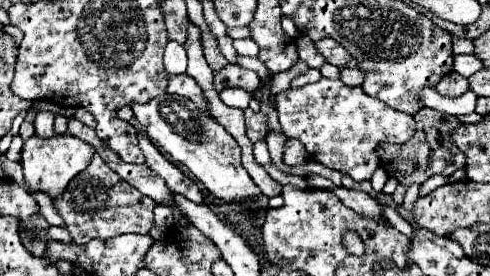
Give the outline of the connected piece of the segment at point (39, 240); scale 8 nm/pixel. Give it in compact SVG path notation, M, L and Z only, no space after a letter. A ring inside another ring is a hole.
M36 214L36 216L30 216L26 220L20 222L20 238L22 238L22 244L28 248L28 252L32 256L42 256L44 248L46 248L46 228L48 228L48 222Z

